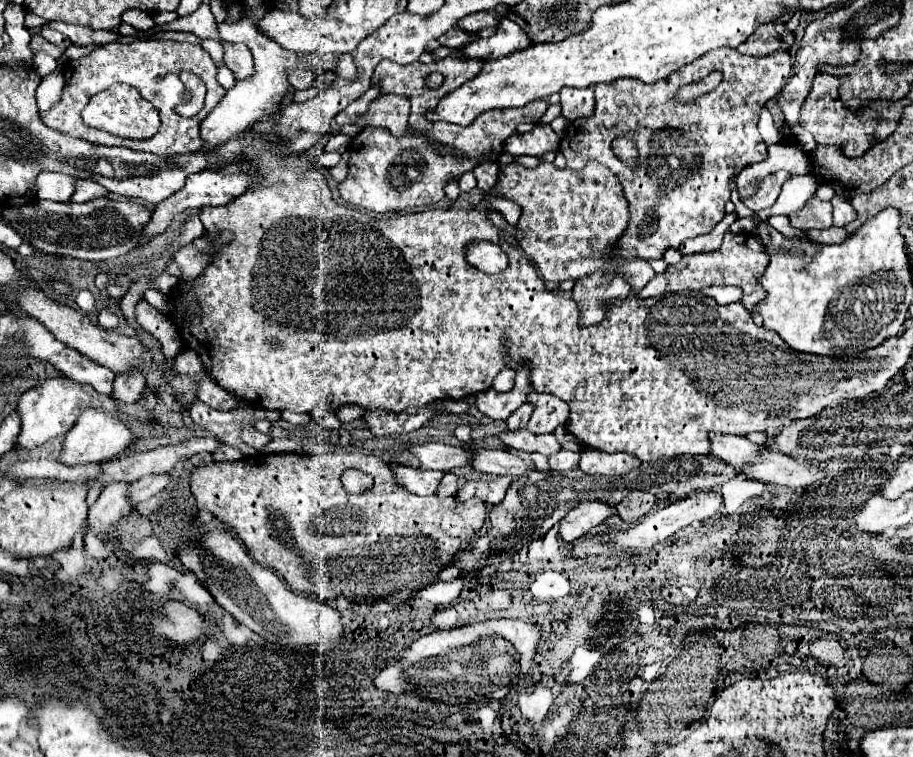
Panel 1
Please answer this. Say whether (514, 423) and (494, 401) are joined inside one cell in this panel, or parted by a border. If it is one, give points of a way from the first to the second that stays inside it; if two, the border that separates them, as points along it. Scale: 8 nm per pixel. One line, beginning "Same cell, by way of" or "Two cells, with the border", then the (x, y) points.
Two cells, with the border (506, 421), (519, 406), (522, 406), (527, 401)

